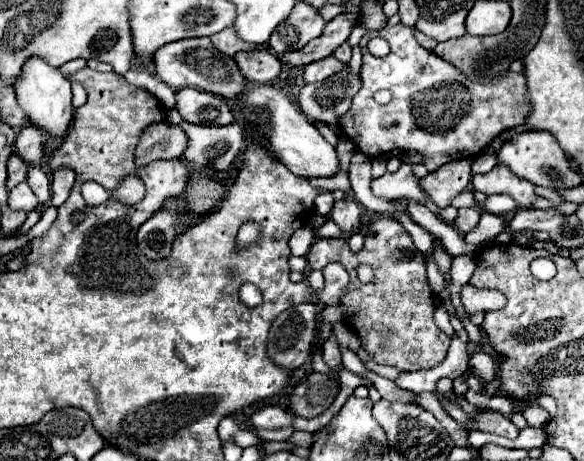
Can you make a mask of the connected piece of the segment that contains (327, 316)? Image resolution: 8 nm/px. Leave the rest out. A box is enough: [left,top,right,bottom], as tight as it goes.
[321,306,343,324]

